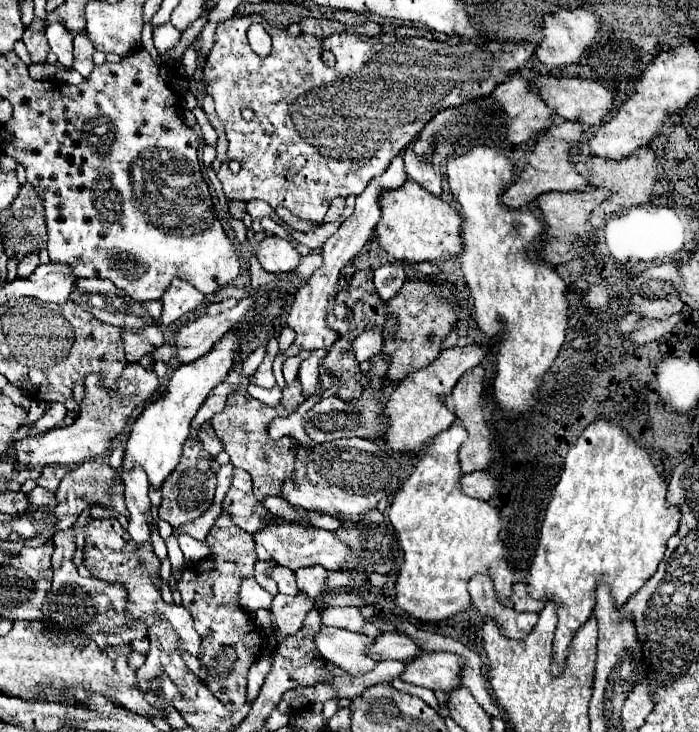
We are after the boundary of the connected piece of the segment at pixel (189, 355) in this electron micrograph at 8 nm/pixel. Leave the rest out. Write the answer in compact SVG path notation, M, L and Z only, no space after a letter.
M244 298L234 308L218 314L218 316L200 316L194 322L188 322L180 328L176 336L176 358L180 362L192 362L204 354L208 354L210 346L216 344L230 328L242 322L244 314L252 310L254 300Z

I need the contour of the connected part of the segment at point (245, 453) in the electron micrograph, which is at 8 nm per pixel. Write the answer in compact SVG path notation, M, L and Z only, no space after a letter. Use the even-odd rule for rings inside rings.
M294 380L282 390L282 400L276 406L266 406L258 400L250 400L246 394L236 394L228 398L228 404L224 412L212 418L212 428L214 432L222 438L224 450L230 454L230 460L234 466L246 470L252 476L254 482L254 496L262 502L266 496L280 496L280 482L288 478L294 470L294 446L292 442L288 444L288 438L282 440L270 440L266 430L268 422L278 416L288 416L292 414L300 404L304 402L300 380Z

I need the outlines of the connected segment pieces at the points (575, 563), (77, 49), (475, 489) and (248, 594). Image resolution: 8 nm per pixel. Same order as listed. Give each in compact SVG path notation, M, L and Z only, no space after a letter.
M598 420L590 424L578 442L570 448L560 482L554 488L554 496L546 508L546 516L540 530L540 540L536 556L530 566L530 578L526 582L526 592L536 600L554 600L560 604L556 608L558 626L554 632L554 666L552 674L560 674L566 666L568 646L576 630L592 616L596 604L596 588L600 584L610 586L614 606L624 606L632 594L636 594L648 578L656 572L660 560L664 558L666 542L676 534L680 512L676 512L666 502L666 482L656 472L650 462L648 450L638 446L632 438L612 424L610 420Z
M76 34L74 36L74 70L78 70L84 78L88 78L88 74L94 68L92 62L92 54L94 54L94 46L92 42L88 42L88 38L84 38L84 34Z
M488 472L464 474L464 478L460 482L462 482L460 488L464 490L464 494L478 498L478 500L488 500L498 488L498 480L494 476L490 476Z
M244 578L240 582L238 600L244 610L252 612L256 608L268 608L272 602L272 594L268 594L264 588L260 588L254 578Z

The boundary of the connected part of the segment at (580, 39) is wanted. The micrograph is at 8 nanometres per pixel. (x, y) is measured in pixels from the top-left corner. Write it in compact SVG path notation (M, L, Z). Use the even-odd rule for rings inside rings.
M560 8L558 12L544 14L542 40L538 42L538 46L534 50L534 58L538 58L542 64L552 66L552 68L578 62L578 58L584 54L584 50L594 40L596 30L598 30L598 22L593 13L588 14L588 10L580 10L580 8L572 8L572 10Z

